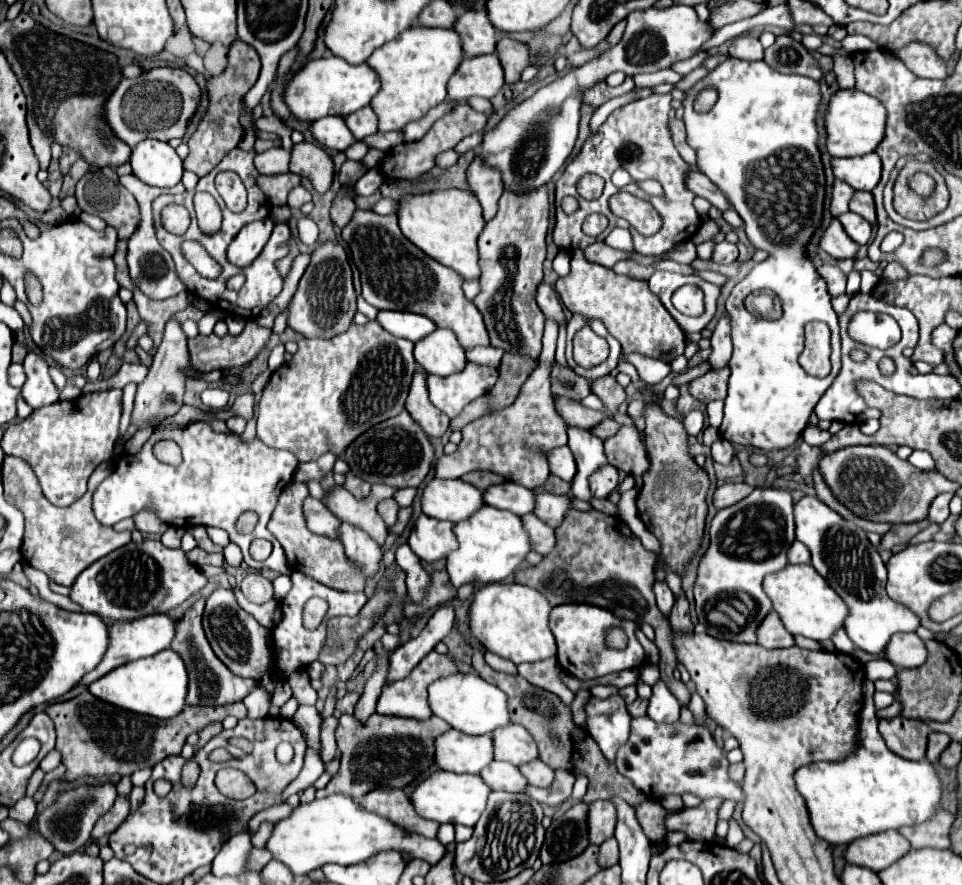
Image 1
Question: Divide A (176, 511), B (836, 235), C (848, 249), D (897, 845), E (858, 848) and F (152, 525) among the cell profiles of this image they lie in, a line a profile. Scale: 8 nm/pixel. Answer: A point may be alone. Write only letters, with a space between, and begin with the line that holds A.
A
B C
D E
F

